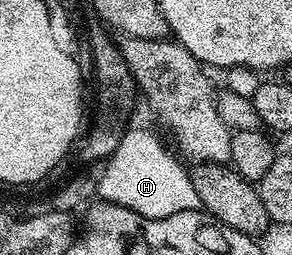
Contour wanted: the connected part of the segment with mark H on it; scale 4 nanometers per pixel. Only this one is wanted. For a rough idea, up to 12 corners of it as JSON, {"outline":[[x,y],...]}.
{"outline":[[147,128],[124,131],[98,195],[145,218],[199,208],[191,173]]}

